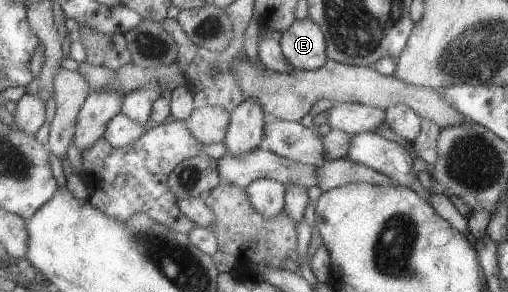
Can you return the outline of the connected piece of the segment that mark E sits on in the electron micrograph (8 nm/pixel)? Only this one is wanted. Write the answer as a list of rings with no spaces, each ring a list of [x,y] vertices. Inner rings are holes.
[[[308,16],[295,19],[278,39],[283,56],[295,69],[312,71],[326,63],[323,31]]]

